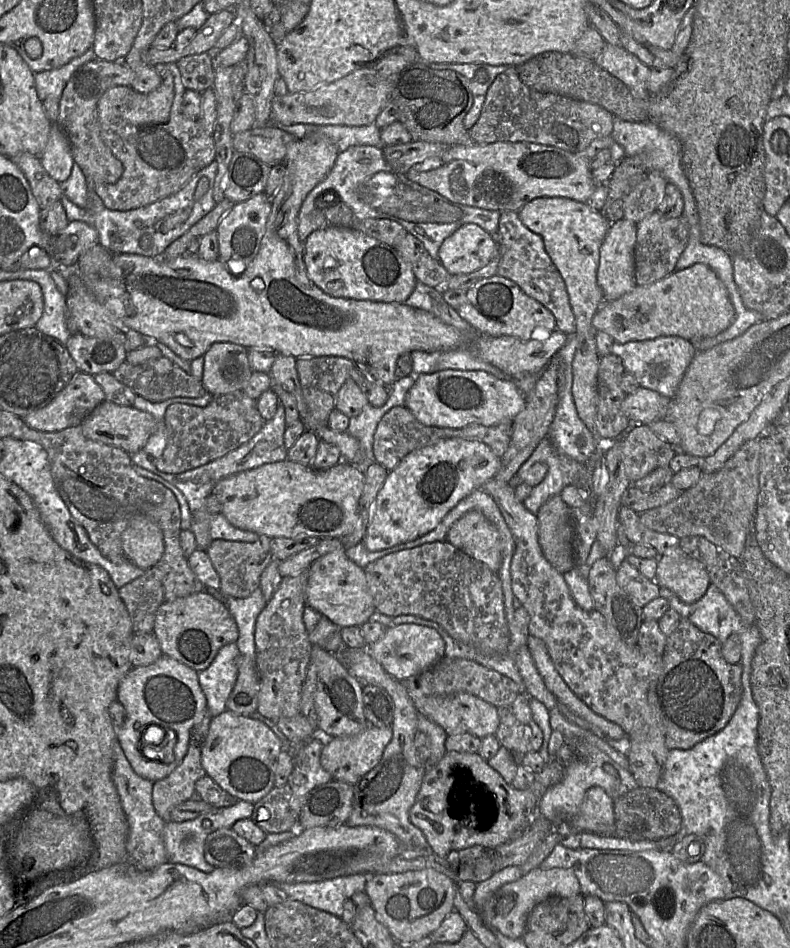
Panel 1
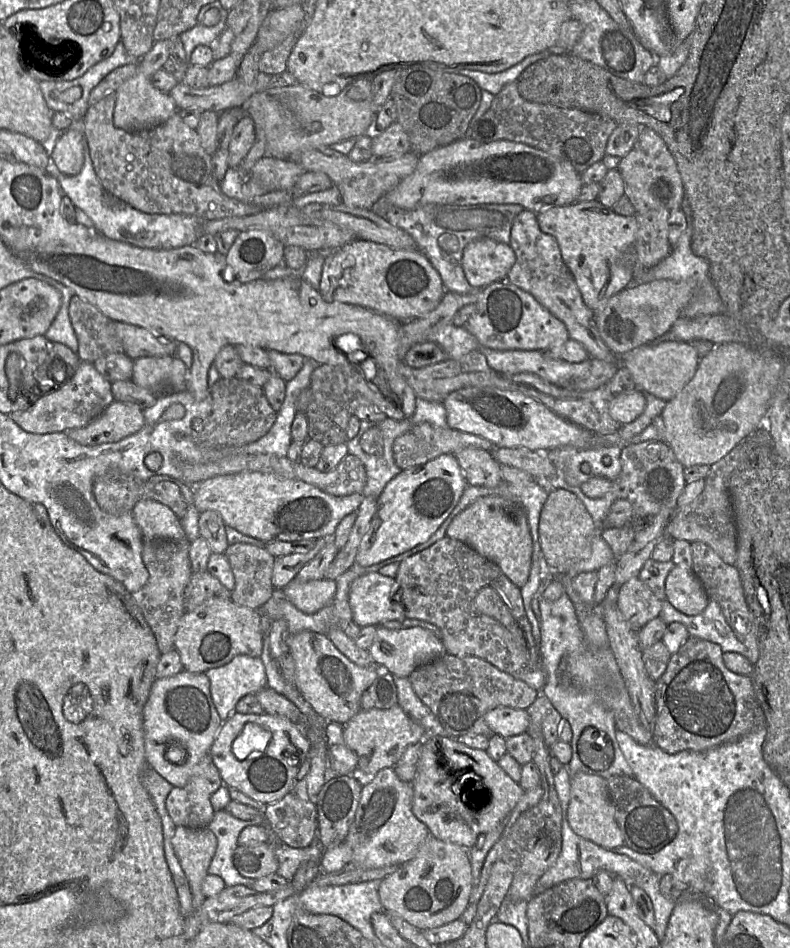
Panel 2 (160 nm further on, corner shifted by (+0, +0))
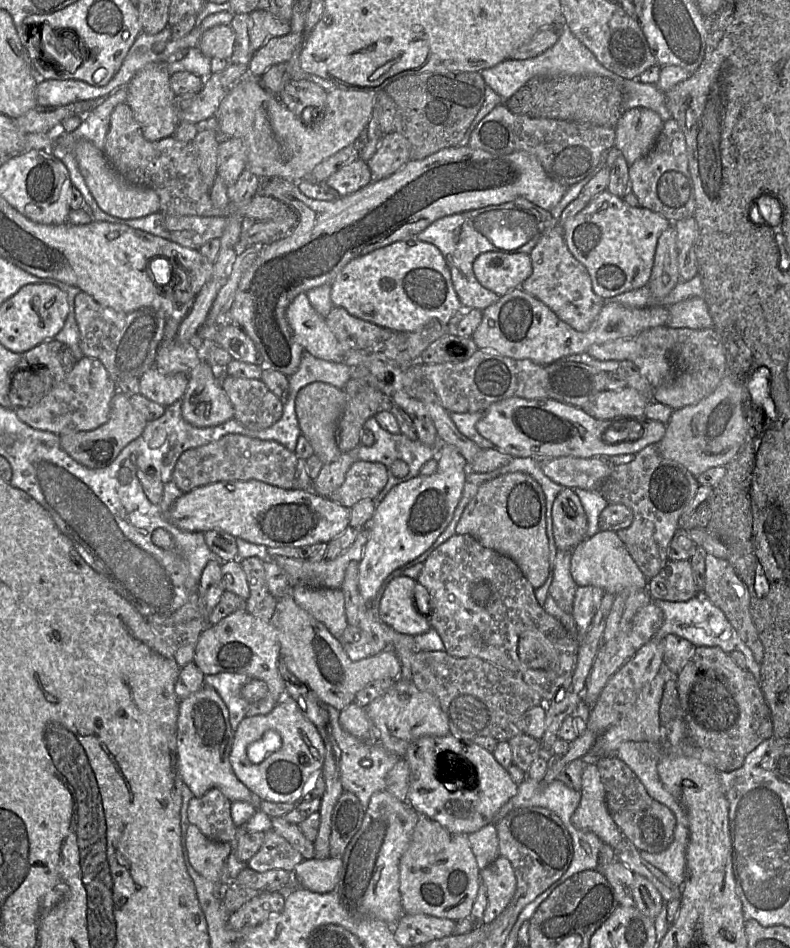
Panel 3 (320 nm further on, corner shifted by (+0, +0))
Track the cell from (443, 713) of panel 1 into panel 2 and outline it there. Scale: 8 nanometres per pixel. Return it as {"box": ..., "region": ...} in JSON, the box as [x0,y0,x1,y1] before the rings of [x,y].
{"box":[485,706,530,739],"region":[[[504,706],[487,712],[485,721],[493,734],[498,734],[505,739],[527,733],[530,726],[530,717],[526,710]]]}

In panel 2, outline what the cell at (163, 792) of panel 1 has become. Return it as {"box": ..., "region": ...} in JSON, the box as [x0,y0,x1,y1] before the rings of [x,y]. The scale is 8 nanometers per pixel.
{"box":[165,755,223,828],"region":[[[208,755],[194,768],[187,784],[173,787],[166,798],[165,807],[175,826],[207,828],[215,814],[211,796],[223,785]]]}

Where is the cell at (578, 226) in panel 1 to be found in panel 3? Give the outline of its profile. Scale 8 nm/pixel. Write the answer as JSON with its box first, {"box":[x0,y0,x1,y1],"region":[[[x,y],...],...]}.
{"box":[563,189,673,299],"region":[[[607,189],[592,198],[587,205],[563,226],[564,240],[572,255],[582,263],[591,277],[595,294],[603,299],[647,285],[660,235],[673,223],[659,213],[638,206],[632,207],[623,198]]]}

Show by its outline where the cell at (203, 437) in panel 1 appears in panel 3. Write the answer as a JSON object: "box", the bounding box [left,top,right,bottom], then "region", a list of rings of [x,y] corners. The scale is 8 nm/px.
{"box":[221,375,284,430],"region":[[[224,375],[221,386],[234,408],[234,417],[251,430],[263,430],[276,423],[284,404],[261,379]]]}

